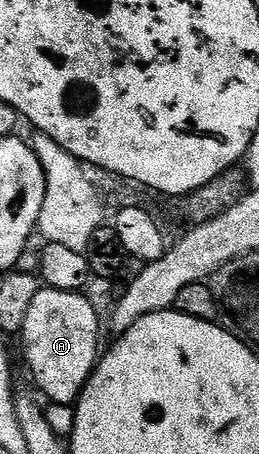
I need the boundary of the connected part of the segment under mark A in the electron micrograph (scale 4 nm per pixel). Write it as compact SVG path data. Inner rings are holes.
M44 286L30 302L30 314L26 314L22 333L24 360L45 398L56 404L75 405L98 363L100 316L84 295L83 291L63 292Z

